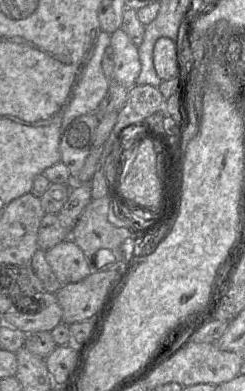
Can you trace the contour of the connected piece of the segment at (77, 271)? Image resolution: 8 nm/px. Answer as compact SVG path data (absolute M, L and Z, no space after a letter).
M70 237L47 250L45 257L61 285L77 283L91 274L84 253Z

